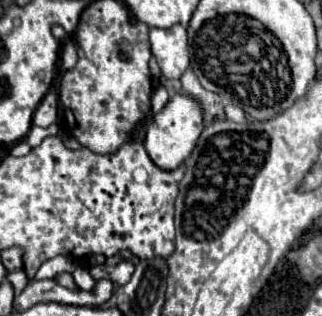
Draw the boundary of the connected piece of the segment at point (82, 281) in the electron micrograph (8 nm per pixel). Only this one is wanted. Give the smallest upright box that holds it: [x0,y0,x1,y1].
[73,266,95,292]

